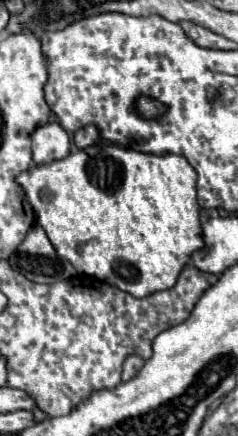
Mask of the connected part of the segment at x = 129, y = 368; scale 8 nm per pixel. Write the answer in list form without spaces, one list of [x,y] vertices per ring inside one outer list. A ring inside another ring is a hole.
[[[130,355],[126,361],[124,361],[124,371],[122,371],[122,381],[128,381],[132,379],[144,365],[144,359],[136,357],[136,355]]]

